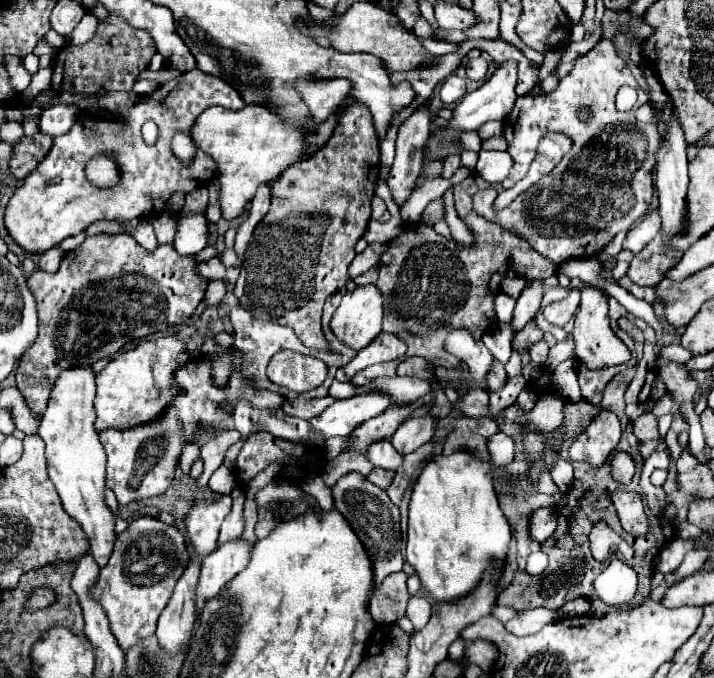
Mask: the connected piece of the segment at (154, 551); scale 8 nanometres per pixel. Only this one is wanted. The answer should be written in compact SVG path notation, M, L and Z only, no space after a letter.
M147 516L129 524L123 534L125 542L119 534L109 564L101 568L89 594L103 606L113 636L119 646L127 650L155 634L157 618L167 606L185 564L189 564L189 544L177 526Z

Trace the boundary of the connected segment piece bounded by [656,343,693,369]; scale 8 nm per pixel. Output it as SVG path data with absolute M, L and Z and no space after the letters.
M671 343L659 354L659 358L657 358L656 365L657 368L663 368L667 362L670 362L671 360L675 362L687 362L693 357L692 353L683 348L680 344Z

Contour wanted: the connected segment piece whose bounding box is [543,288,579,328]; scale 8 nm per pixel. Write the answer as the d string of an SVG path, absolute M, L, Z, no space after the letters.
M571 288L569 296L563 302L553 302L553 304L545 306L543 316L547 322L563 328L571 320L571 316L575 314L577 306L579 306L579 288Z

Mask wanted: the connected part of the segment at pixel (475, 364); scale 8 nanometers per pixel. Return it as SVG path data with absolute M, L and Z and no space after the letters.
M453 330L445 340L445 348L447 352L459 356L467 364L471 382L475 386L483 388L487 384L487 376L491 374L495 358L481 340L473 340L467 330Z

